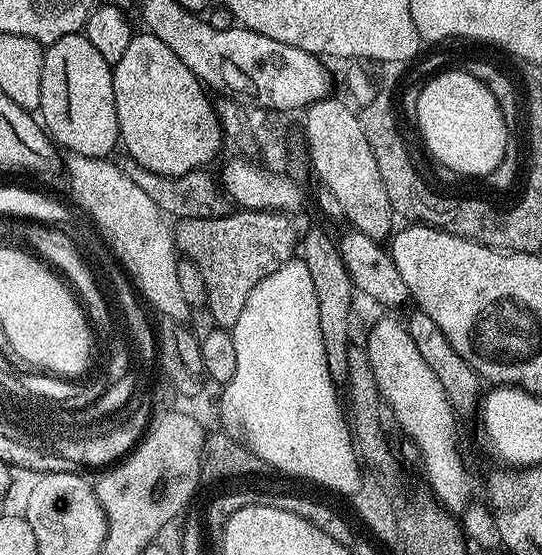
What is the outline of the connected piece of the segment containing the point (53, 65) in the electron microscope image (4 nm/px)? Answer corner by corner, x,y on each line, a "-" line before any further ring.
80,32
78,34
70,34
69,36
61,36
55,41
52,46
46,47
43,51
43,67
41,68
41,104
38,108
38,113
41,115
42,125
45,127
48,134
60,147
63,146
72,155
80,154
86,158
107,158
114,152
115,146
120,145
121,139
119,137
119,125
117,124
117,104
113,100
113,76
111,71
113,69
112,63
105,60
105,56
101,56
101,52
97,52
97,48
93,48
93,44
89,44
86,33

